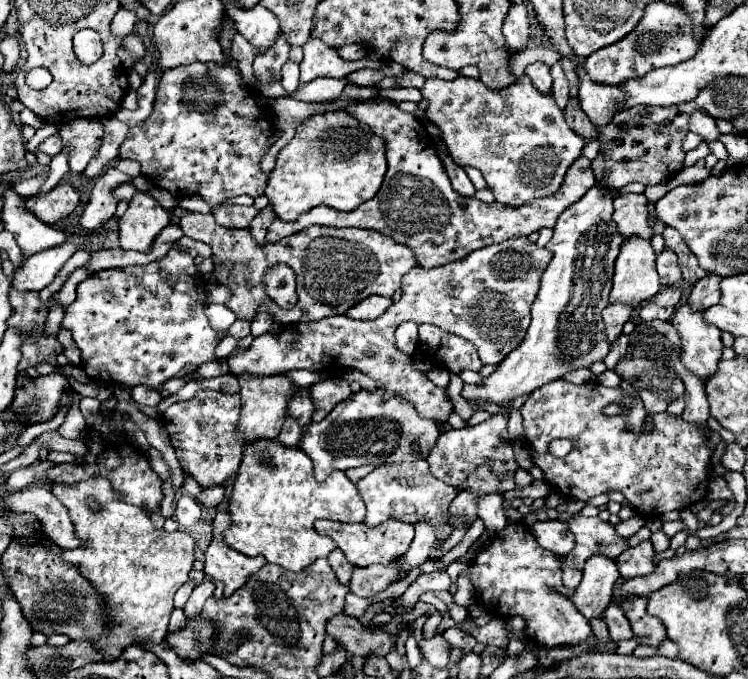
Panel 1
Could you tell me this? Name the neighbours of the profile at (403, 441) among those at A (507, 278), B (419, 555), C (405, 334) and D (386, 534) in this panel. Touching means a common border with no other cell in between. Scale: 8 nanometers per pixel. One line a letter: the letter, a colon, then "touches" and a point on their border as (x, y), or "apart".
A: touches (409, 403)
B: apart
C: apart
D: apart

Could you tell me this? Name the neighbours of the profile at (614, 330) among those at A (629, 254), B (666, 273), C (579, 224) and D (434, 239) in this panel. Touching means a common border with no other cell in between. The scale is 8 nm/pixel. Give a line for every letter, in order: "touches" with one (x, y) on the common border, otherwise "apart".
A: touches (623, 303)
B: apart
C: touches (603, 326)
D: apart

